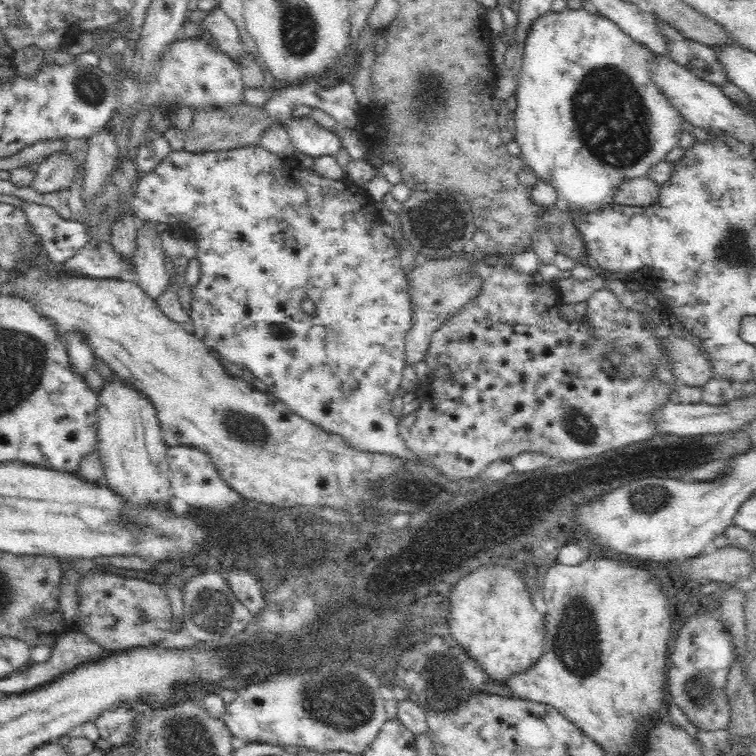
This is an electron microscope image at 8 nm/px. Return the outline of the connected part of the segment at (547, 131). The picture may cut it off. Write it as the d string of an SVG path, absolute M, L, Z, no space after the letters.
M566 8L561 12L550 10L529 22L523 40L523 61L515 94L517 108L514 115L516 130L514 140L518 142L521 148L521 156L524 156L528 164L532 165L532 169L536 171L537 175L544 177L558 190L559 199L566 201L569 209L590 210L592 212L592 210L606 206L606 204L612 202L612 194L618 190L618 185L622 180L645 176L646 169L652 163L664 159L672 148L678 146L682 118L650 82L648 69L651 65L652 56L653 53L648 47L624 34L617 24L590 8L584 10Z

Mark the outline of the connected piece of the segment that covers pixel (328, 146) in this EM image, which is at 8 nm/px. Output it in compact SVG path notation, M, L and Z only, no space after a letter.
M312 117L292 118L286 124L286 128L296 152L302 152L311 157L325 154L334 156L341 145L336 133L324 129Z

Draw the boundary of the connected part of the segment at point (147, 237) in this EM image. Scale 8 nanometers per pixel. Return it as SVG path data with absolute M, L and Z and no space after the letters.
M134 216L135 236L135 279L142 283L146 292L155 298L166 290L169 276L166 273L163 242L158 220Z

